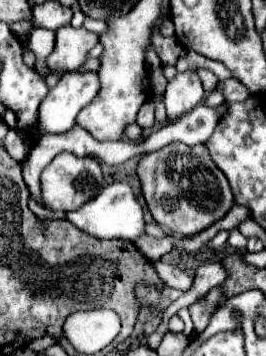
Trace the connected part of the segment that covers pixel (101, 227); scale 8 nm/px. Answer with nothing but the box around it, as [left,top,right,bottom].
[67,182,145,240]

